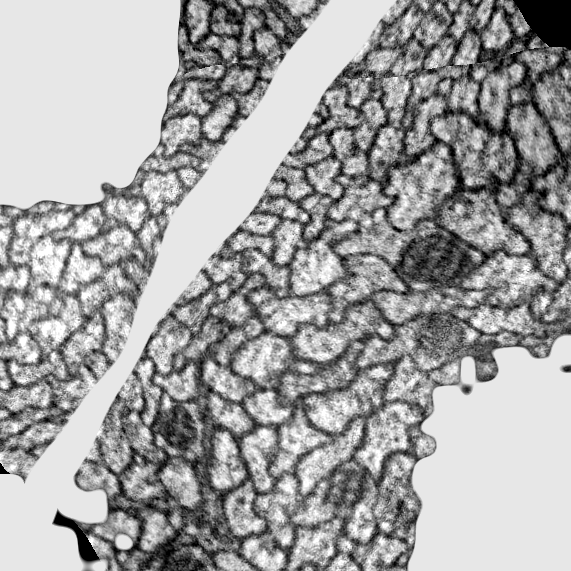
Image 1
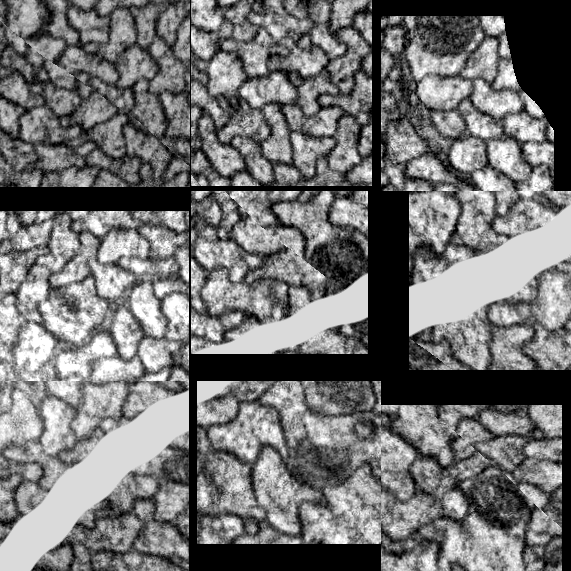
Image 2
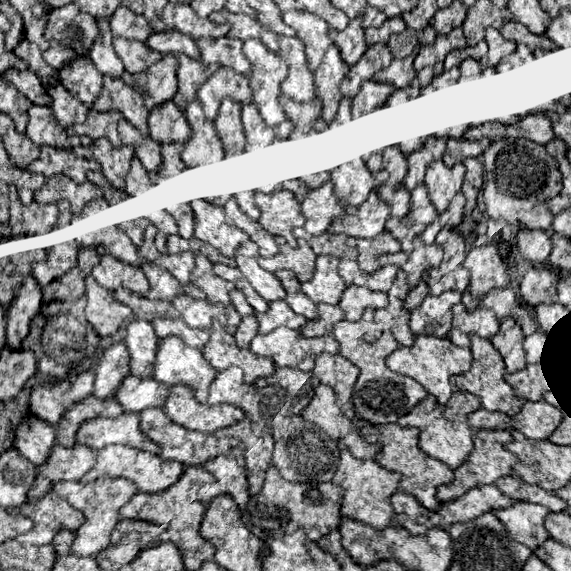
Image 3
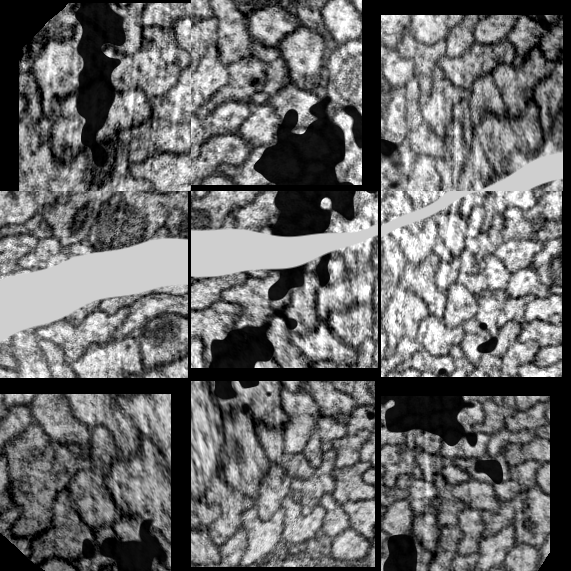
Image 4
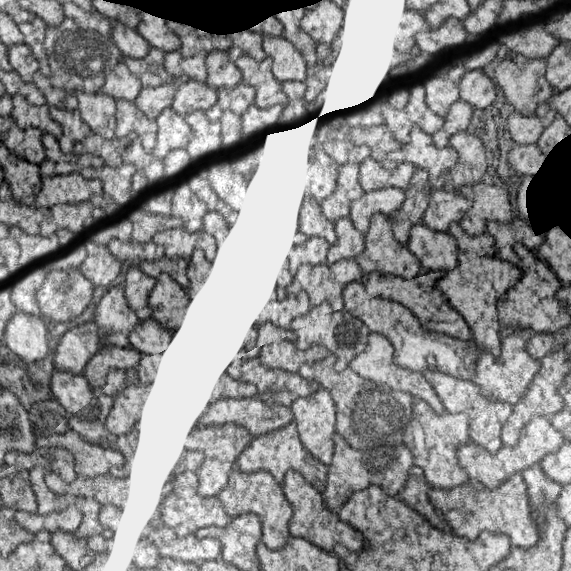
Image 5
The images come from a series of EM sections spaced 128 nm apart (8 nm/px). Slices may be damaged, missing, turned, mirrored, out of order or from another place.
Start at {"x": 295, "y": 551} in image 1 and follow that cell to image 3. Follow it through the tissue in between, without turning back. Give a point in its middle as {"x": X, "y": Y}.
{"x": 51, "y": 514}

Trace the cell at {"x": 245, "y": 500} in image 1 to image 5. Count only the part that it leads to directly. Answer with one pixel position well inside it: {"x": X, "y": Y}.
{"x": 74, "y": 394}

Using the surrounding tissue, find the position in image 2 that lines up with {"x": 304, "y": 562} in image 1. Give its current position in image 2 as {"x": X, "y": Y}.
{"x": 73, "y": 455}

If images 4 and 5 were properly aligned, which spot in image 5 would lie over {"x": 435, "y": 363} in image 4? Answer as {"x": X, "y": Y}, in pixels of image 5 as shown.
{"x": 231, "y": 128}

